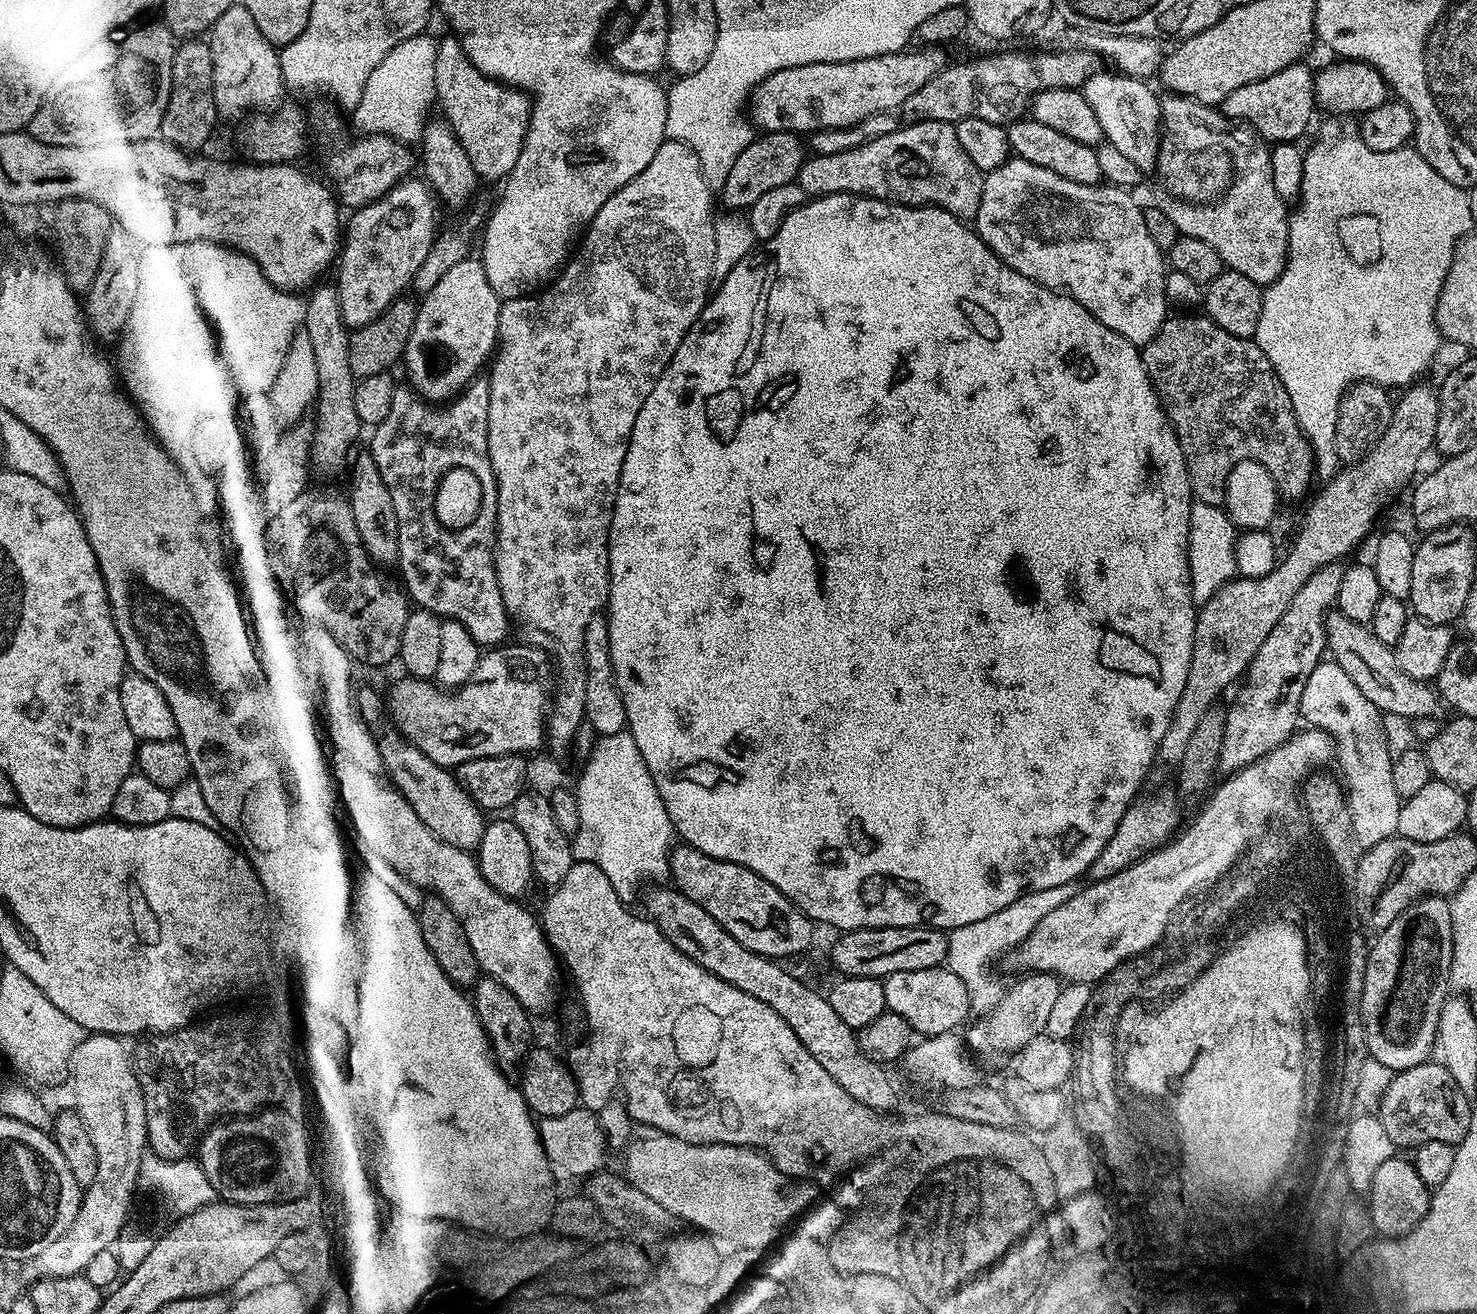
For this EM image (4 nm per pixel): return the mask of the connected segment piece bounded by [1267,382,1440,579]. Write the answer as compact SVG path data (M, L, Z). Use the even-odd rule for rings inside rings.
M1416 382L1399 393L1392 410L1392 421L1386 426L1386 434L1369 448L1362 459L1355 464L1341 467L1336 475L1327 481L1316 501L1304 518L1304 526L1289 552L1283 553L1275 568L1267 569L1271 576L1286 576L1288 564L1306 564L1306 579L1322 566L1341 561L1372 532L1384 503L1392 496L1395 488L1400 488L1408 479L1417 475L1416 467L1427 448L1436 443L1438 426L1438 406L1440 394L1435 387ZM1413 475L1413 476L1412 476ZM1412 476L1412 477L1411 477Z

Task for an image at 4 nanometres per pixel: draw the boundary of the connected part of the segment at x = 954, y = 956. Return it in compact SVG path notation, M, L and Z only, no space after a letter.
M1072 884L1029 890L1014 902L1010 902L1010 906L998 910L998 914L990 914L969 924L953 927L948 937L948 960L957 965L988 964L991 960L1006 955L1011 948L1012 951L1019 949L1020 944L1034 930L1034 926L1038 926L1038 922L1042 922L1042 918L1050 910L1054 910L1054 906L1062 906L1062 902L1072 897L1073 891Z

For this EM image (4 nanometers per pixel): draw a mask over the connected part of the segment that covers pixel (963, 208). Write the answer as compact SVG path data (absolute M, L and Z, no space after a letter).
M923 120L917 124L905 123L890 134L882 134L882 138L868 140L865 144L859 144L857 148L842 150L841 153L809 155L800 168L798 183L812 198L853 192L855 196L875 196L878 200L941 208L968 222L975 217L982 202L984 177L985 173L981 172L978 166L974 166L974 162L970 162L970 154L962 150L955 123L947 120Z

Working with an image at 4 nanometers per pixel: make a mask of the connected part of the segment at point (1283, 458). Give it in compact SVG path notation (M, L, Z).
M1199 314L1200 316L1176 316L1169 315L1164 321L1164 325L1158 330L1158 334L1154 334L1154 338L1150 338L1148 344L1143 345L1142 355L1144 357L1144 365L1148 371L1148 377L1152 380L1152 384L1156 387L1156 392L1160 396L1160 405L1164 408L1164 413L1168 415L1168 422L1172 425L1172 429L1176 431L1176 437L1180 443L1180 449L1184 455L1184 461L1188 467L1188 481L1192 483L1192 495L1196 498L1208 498L1212 491L1216 488L1216 479L1221 479L1222 472L1216 468L1208 468L1208 452L1213 452L1216 456L1225 456L1229 465L1242 462L1243 460L1253 460L1261 463L1262 466L1273 476L1273 482L1281 497L1296 500L1308 487L1312 484L1312 476L1316 472L1316 458L1312 455L1312 443L1308 441L1304 431L1300 429L1299 422L1296 421L1294 410L1290 406L1290 394L1286 394L1286 386L1282 386L1280 379L1276 377L1276 371L1272 368L1270 358L1266 358L1266 354L1262 354L1262 350L1256 345L1255 339L1247 340L1246 338L1238 338L1234 334L1226 334L1226 330L1222 330L1222 326L1215 324L1207 314Z

